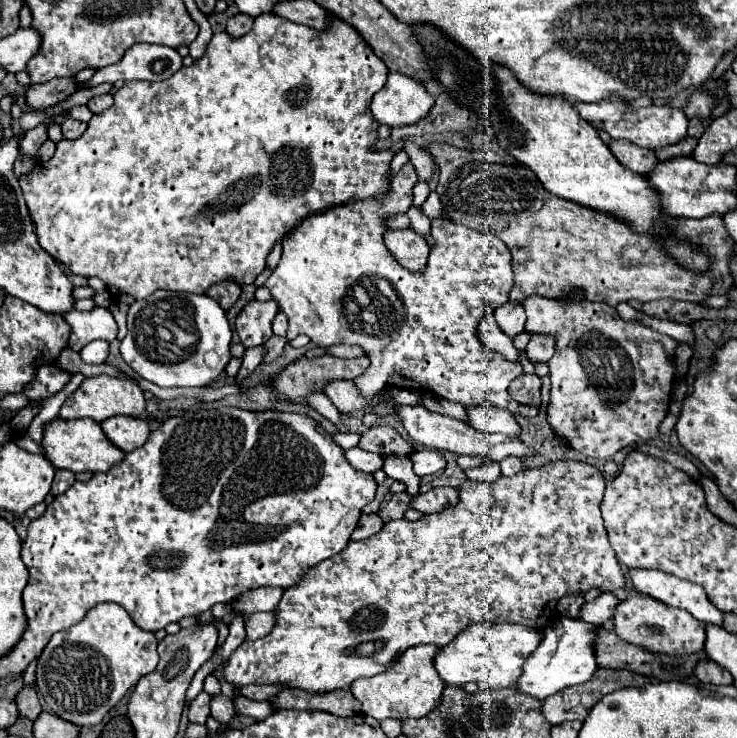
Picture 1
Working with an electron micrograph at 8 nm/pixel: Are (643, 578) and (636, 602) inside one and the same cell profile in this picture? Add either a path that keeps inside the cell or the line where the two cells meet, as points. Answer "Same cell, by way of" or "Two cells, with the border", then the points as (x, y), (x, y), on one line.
Two cells, with the border (638, 592), (650, 595), (650, 597), (658, 599), (658, 601), (670, 607), (684, 609), (684, 611), (688, 611), (690, 614)

